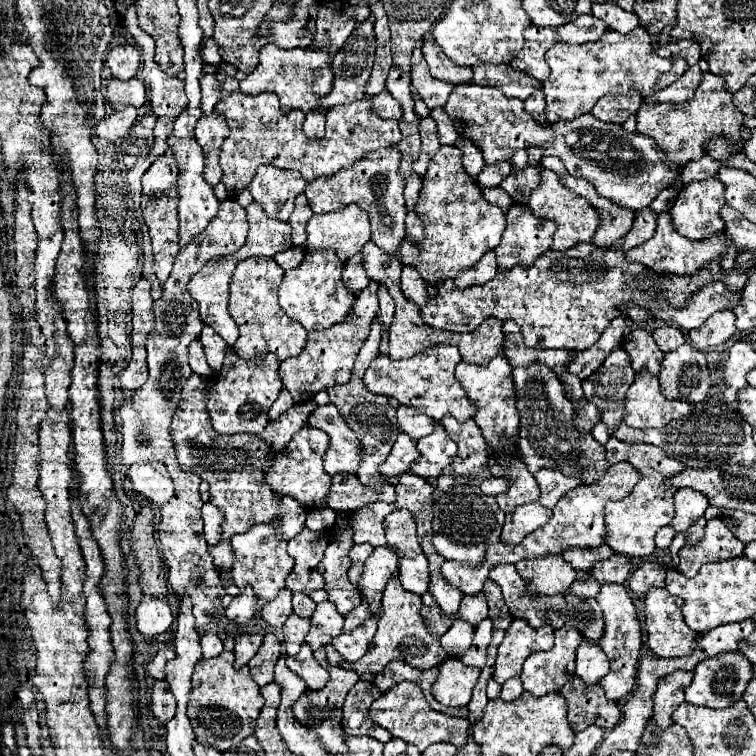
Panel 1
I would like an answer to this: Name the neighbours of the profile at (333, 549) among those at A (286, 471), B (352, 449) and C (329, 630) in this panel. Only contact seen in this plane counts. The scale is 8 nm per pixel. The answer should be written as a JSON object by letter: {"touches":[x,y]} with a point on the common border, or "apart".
{"A":"apart","B":"apart","C":{"touches":[336,607]}}

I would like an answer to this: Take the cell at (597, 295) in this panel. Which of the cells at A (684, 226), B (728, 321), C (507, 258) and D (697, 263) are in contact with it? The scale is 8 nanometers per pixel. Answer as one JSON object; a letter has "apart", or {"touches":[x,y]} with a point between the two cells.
{"A":"apart","B":{"touches":[709,317]},"C":{"touches":[524,264]},"D":{"touches":[643,264]}}

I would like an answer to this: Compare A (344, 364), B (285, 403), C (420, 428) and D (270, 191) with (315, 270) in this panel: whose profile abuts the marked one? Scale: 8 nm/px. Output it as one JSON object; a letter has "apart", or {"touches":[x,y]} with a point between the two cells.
{"A":{"touches":[339,321]},"B":"apart","C":"apart","D":"apart"}

